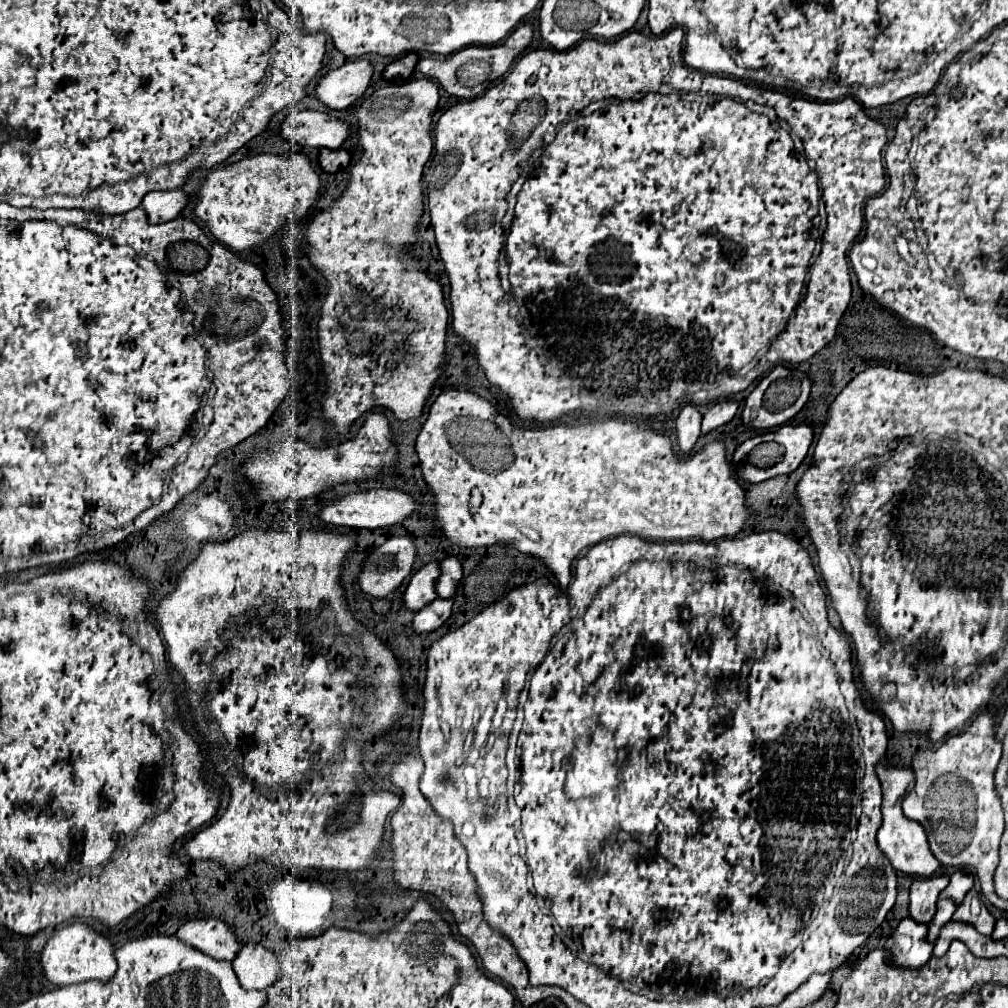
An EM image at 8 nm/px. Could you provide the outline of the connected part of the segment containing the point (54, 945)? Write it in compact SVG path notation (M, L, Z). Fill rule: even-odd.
M74 923L70 927L58 929L46 943L46 947L40 953L38 959L40 971L42 975L58 985L58 987L66 987L66 985L74 985L74 983L84 983L90 979L98 979L98 981L108 981L110 975L116 973L116 961L114 961L114 949L108 943L108 939L104 935L98 935L94 929L82 925L82 923Z

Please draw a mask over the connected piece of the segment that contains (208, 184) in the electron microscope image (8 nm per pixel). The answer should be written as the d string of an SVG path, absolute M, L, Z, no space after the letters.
M262 153L212 171L198 193L194 215L208 225L212 235L222 245L244 253L256 245L262 245L278 227L286 223L286 217L291 215L293 224L300 223L315 204L318 187L318 175L304 154Z

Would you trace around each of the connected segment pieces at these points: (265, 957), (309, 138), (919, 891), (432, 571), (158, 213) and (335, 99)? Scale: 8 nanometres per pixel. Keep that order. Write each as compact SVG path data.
M244 945L232 967L244 989L266 991L280 977L278 957L262 945Z
M300 111L282 123L282 135L294 145L338 149L348 137L348 127L324 111Z
M948 875L916 879L910 887L910 917L914 921L928 925L936 913L938 895L946 885L948 885Z
M428 563L420 571L416 571L406 587L404 593L404 605L408 611L420 611L424 605L432 603L436 599L434 583L438 579L438 563Z
M182 189L176 191L156 191L148 193L142 201L142 209L146 209L150 223L164 223L176 219L182 209L188 205L188 195Z
M358 59L348 61L338 69L324 73L316 83L316 99L324 103L324 107L342 111L352 105L356 99L364 95L372 79L370 61Z

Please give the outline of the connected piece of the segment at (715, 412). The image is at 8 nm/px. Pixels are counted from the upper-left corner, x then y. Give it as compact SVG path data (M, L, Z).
M722 399L722 401L716 401L714 405L710 405L704 413L702 433L710 433L712 429L726 425L736 415L736 409L738 409L738 403L732 399Z

